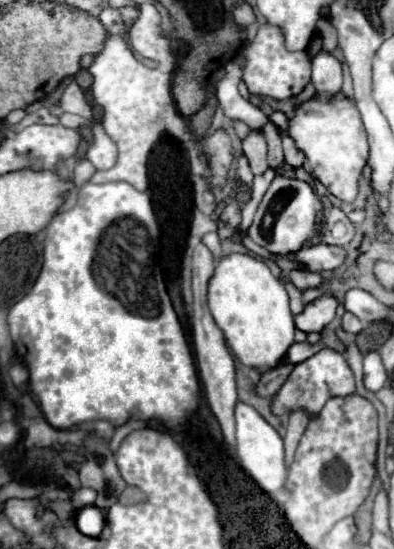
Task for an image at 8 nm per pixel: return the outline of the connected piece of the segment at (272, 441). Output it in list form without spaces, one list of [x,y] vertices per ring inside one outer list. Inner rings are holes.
[[[245,403],[235,405],[235,419],[237,419],[237,449],[241,451],[241,467],[247,471],[255,483],[267,491],[275,493],[281,491],[287,479],[287,469],[283,461],[283,441],[279,433],[251,407]]]

